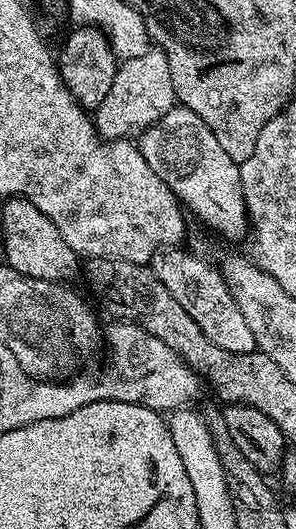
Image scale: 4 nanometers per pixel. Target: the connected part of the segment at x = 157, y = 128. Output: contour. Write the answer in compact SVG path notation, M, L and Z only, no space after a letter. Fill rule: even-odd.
M181 107L168 110L156 124L149 125L140 134L140 148L144 159L148 159L148 167L160 175L179 202L191 214L194 212L208 228L215 229L230 241L247 236L248 214L242 194L239 162L228 159L228 155L220 151L216 135L212 135L196 111Z

